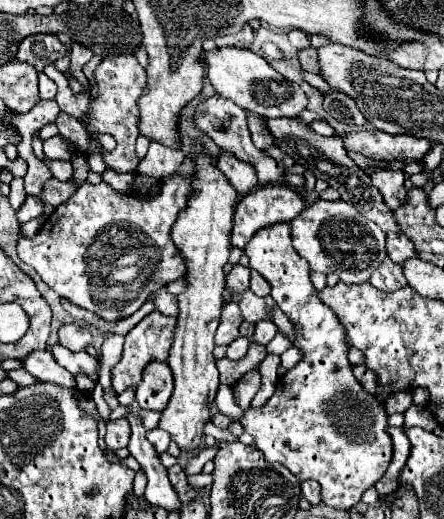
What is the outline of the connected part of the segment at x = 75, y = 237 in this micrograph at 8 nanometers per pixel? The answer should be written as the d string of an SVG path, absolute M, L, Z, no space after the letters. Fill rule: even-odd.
M171 175L163 179L163 183L159 185L159 193L155 197L141 199L135 193L119 193L105 181L98 185L85 181L70 199L61 203L49 215L49 219L43 223L43 227L33 239L19 239L17 253L21 261L31 265L59 297L87 311L93 311L105 321L125 319L133 315L157 289L187 275L187 261L171 239L171 227L179 211L187 207L191 183L193 177ZM127 267L137 269L137 279L127 279Z

